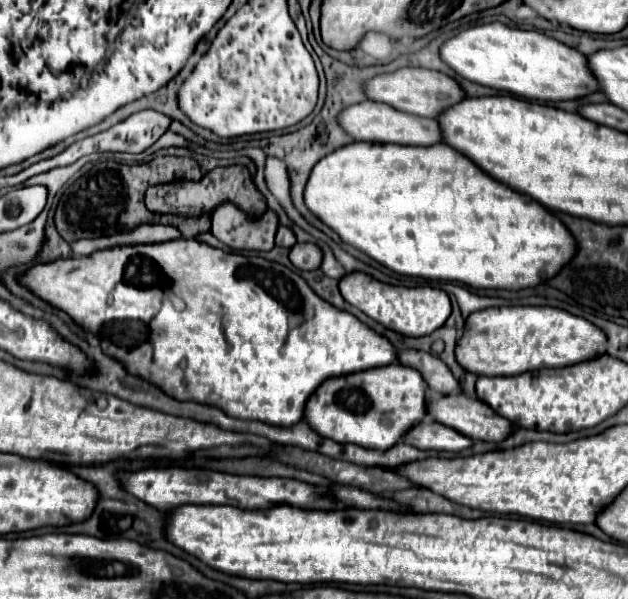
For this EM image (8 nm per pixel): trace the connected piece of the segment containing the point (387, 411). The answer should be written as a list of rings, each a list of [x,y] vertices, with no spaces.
[[[393,362],[381,368],[325,380],[315,394],[309,396],[309,402],[305,404],[305,420],[323,438],[387,450],[425,416],[425,410],[425,382],[421,374],[417,374],[415,368]]]

